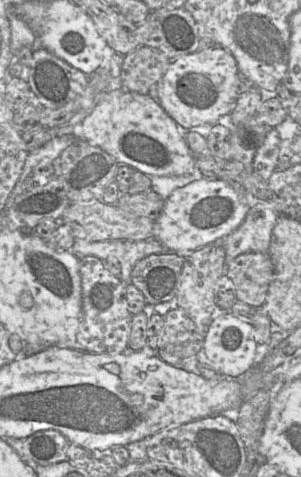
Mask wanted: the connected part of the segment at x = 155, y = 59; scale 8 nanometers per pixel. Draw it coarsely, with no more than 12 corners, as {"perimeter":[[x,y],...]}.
{"perimeter":[[146,45],[122,56],[122,87],[157,99],[171,60]]}

